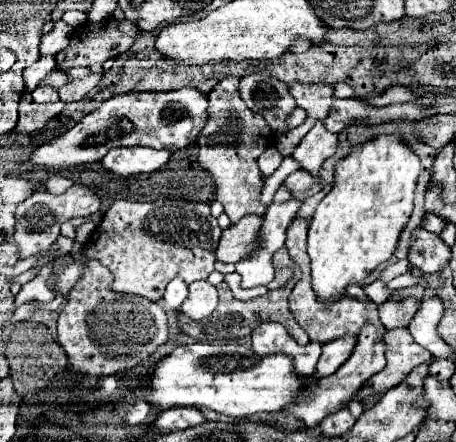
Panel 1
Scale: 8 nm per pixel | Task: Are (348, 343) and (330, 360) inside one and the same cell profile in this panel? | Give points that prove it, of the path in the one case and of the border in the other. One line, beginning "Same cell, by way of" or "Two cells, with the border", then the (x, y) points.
Same cell, by way of (337, 352)

